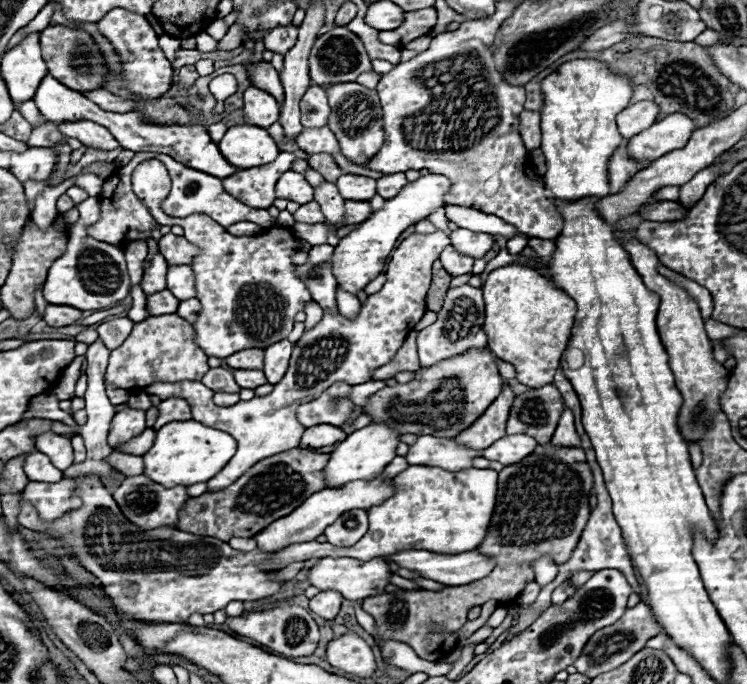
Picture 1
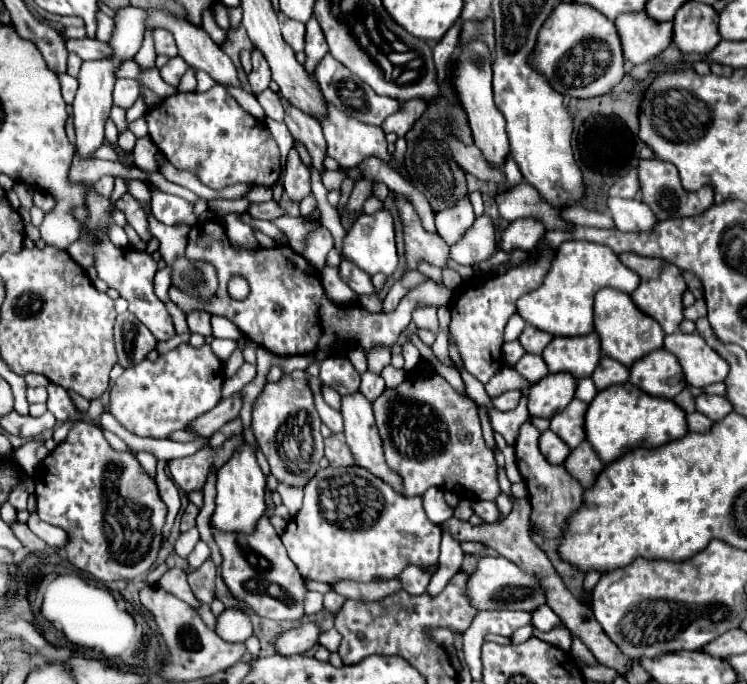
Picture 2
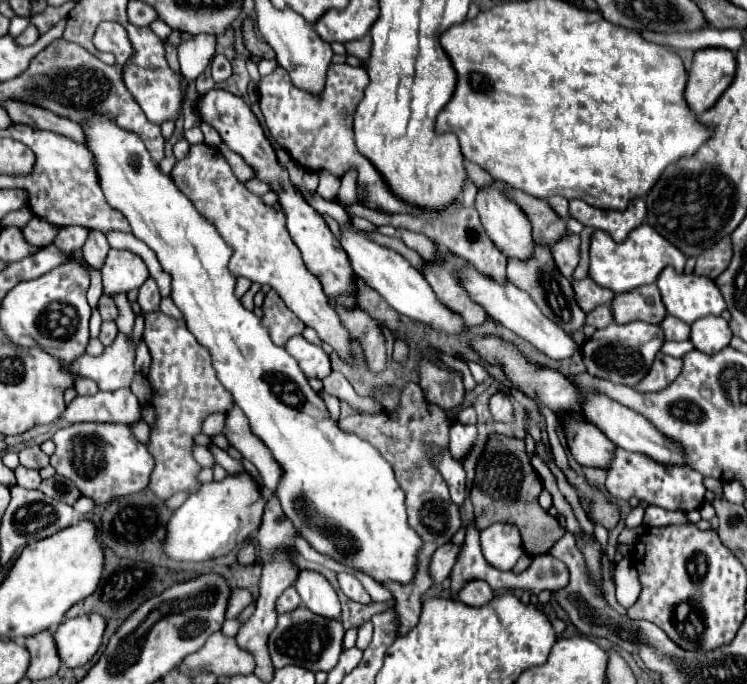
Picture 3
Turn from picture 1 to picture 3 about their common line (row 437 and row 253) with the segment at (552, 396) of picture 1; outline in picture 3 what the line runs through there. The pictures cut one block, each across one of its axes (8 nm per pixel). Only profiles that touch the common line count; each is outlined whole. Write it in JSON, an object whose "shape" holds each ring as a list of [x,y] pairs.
{"shape":[[[534,244],[534,252],[530,258],[526,260],[514,260],[508,258],[508,280],[516,286],[522,288],[524,292],[528,292],[528,296],[536,302],[536,306],[540,308],[540,312],[554,320],[558,326],[562,326],[566,332],[574,332],[580,330],[584,326],[584,312],[578,308],[576,300],[574,300],[574,290],[570,280],[566,280],[566,276],[562,276],[562,272],[558,272],[558,266],[554,264],[552,252],[550,248],[542,248],[540,244]]]}

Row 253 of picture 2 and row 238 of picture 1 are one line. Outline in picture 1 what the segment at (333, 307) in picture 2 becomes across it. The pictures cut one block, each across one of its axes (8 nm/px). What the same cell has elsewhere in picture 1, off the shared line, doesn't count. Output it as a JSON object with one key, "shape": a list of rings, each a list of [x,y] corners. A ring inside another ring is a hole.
{"shape":[[[148,202],[154,220],[160,226],[182,226],[184,237],[198,246],[200,254],[192,260],[196,276],[196,298],[202,310],[192,324],[194,342],[216,358],[228,358],[244,348],[266,348],[288,338],[294,316],[312,300],[304,282],[296,276],[290,256],[298,250],[298,236],[290,226],[266,228],[258,236],[232,236],[206,214],[172,218],[162,212],[158,202]],[[204,222],[202,226],[194,226]]]}

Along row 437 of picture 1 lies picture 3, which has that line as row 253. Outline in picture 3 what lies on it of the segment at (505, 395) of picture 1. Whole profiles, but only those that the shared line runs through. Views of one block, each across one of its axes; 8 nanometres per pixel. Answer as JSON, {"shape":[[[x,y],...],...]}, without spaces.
{"shape":[[[359,202],[351,204],[348,213],[350,216],[364,218],[376,226],[390,225],[394,228],[410,228],[412,232],[426,232],[426,236],[430,236],[430,240],[434,240],[436,244],[450,248],[450,252],[466,258],[474,268],[478,268],[478,272],[486,272],[486,276],[494,276],[494,280],[498,280],[498,284],[502,284],[502,280],[508,280],[506,278],[506,256],[502,256],[502,252],[498,252],[498,248],[494,248],[494,242],[490,240],[490,236],[486,236],[486,230],[482,228],[480,216],[474,206],[460,208],[458,212],[448,214],[444,218],[436,218],[436,220],[422,220],[420,216],[412,216],[412,214],[382,214],[382,212],[365,207]]]}

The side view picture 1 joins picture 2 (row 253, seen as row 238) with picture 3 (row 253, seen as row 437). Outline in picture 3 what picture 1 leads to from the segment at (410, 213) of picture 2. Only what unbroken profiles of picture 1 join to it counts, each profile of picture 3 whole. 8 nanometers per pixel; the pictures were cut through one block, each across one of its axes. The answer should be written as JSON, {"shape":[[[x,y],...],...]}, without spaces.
{"shape":[[[192,146],[188,158],[176,162],[172,180],[198,208],[198,212],[218,228],[218,234],[234,248],[228,264],[230,272],[234,276],[250,278],[262,286],[268,284],[306,326],[318,332],[322,342],[328,342],[344,360],[350,360],[350,336],[330,308],[318,278],[310,276],[310,270],[306,264],[302,264],[302,252],[298,252],[298,246],[292,242],[286,230],[286,216],[280,210],[276,212],[262,204],[258,196],[248,192],[232,174],[228,162],[216,146]]]}

